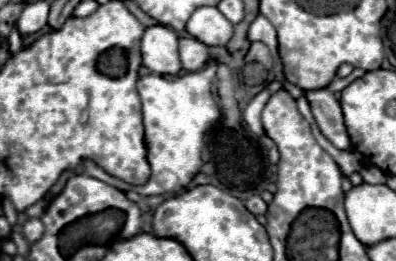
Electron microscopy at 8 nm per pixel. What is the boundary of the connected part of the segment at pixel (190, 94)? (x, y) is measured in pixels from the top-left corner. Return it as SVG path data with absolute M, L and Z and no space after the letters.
M211 60L205 68L197 72L187 72L187 74L169 76L169 78L157 76L157 74L139 78L137 90L143 102L145 144L147 144L147 156L151 166L151 178L143 186L131 186L113 178L93 160L83 162L85 172L105 184L111 184L119 190L135 190L141 196L181 192L193 180L193 176L199 172L203 164L201 150L203 150L205 132L211 128L211 122L217 122L221 118L221 110L215 104L211 94L211 84L215 74L217 74L217 62Z

